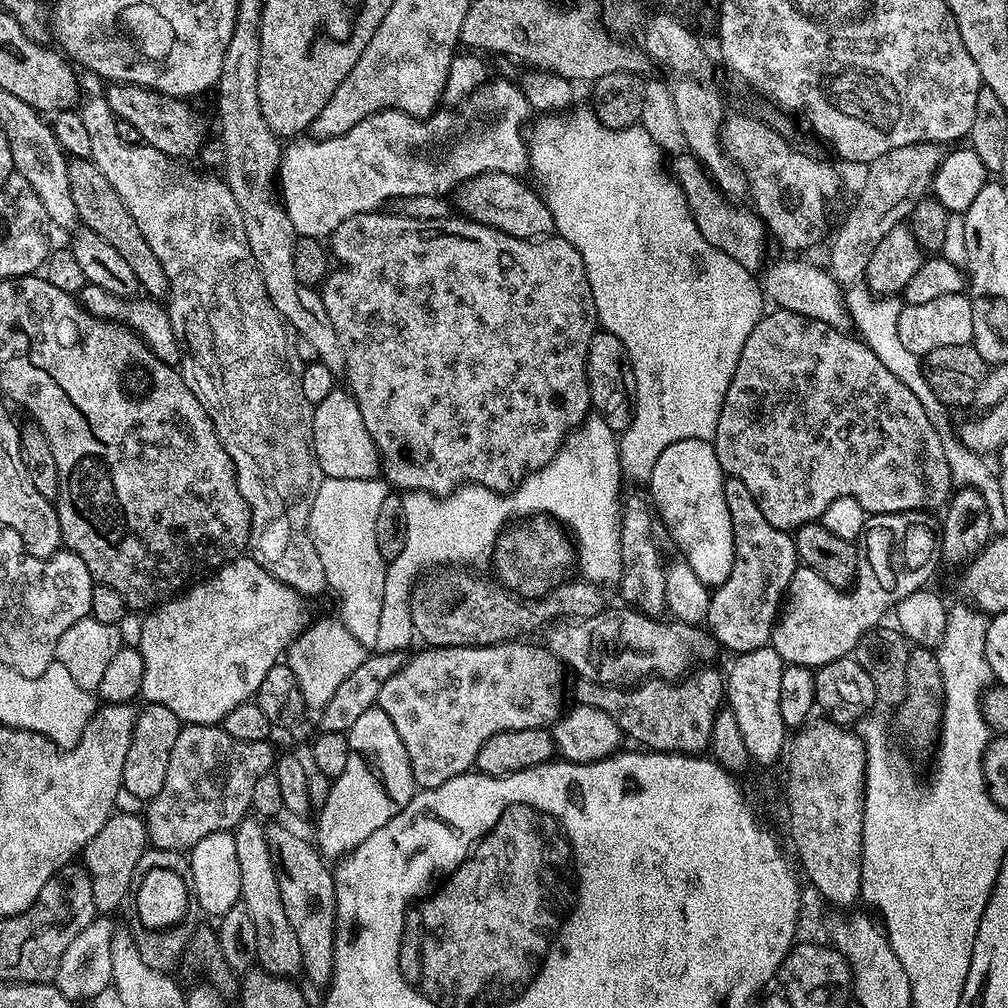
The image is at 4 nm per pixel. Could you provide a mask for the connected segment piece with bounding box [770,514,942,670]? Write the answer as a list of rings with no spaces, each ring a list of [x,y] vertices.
[[[912,514],[867,517],[856,583],[850,590],[830,586],[814,570],[797,567],[770,641],[785,665],[817,670],[836,659],[851,657],[860,640],[873,628],[881,627],[884,612],[876,604],[895,606],[928,584],[936,563],[942,560],[940,541],[935,527],[916,519],[920,518]]]

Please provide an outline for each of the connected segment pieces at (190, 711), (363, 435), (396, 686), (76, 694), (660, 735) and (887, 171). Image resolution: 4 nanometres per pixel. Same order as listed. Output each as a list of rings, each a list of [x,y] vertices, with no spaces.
[[[247,554],[229,560],[196,583],[149,611],[140,624],[138,647],[144,663],[140,696],[149,704],[174,710],[184,724],[216,726],[234,706],[247,704],[255,697],[262,678],[266,678],[275,664],[281,663],[288,647],[309,627],[310,619],[305,597],[278,582]]]
[[[340,386],[333,388],[326,398],[322,398],[322,402],[313,407],[312,421],[314,450],[325,477],[375,480],[381,475],[380,454],[376,451],[374,438],[370,438],[370,430],[366,430],[366,422],[362,422],[362,410],[351,391]]]
[[[528,642],[497,644],[490,648],[425,647],[413,660],[407,659],[398,674],[382,686],[378,707],[390,716],[398,738],[406,746],[417,789],[437,788],[475,765],[478,754],[494,734],[510,730],[548,728],[562,715],[565,665],[547,647],[534,648]]]
[[[53,661],[52,664],[38,678],[26,679],[24,682],[24,692],[20,692],[20,729],[32,731],[36,728],[36,733],[46,737],[60,749],[73,748],[81,740],[90,718],[98,707],[93,693],[82,690],[74,678],[67,673],[66,666]]]
[[[696,672],[685,675],[683,678],[677,679],[673,682],[668,678],[649,678],[635,686],[613,686],[610,684],[593,684],[591,680],[581,679],[580,685],[576,688],[576,700],[586,706],[594,706],[594,710],[602,710],[602,714],[610,714],[610,718],[614,718],[614,722],[618,722],[621,733],[625,737],[628,736],[632,740],[637,740],[637,745],[643,746],[645,749],[653,752],[687,752],[689,754],[704,754],[709,751],[712,742],[712,731],[714,730],[714,718],[719,714],[722,705],[726,700],[726,680],[723,675],[720,676],[716,672]]]
[[[911,144],[898,146],[867,165],[865,172],[868,173],[856,196],[856,206],[837,232],[830,252],[828,271],[840,287],[848,288],[863,281],[874,246],[878,246],[890,230],[901,227],[902,222],[907,221],[916,201],[929,191],[932,176],[945,155],[945,149],[939,144]]]

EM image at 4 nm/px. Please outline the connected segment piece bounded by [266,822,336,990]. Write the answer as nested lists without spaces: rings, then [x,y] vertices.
[[[280,822],[269,823],[266,831],[274,870],[278,874],[278,890],[282,890],[282,906],[286,906],[286,918],[290,918],[290,927],[302,950],[303,975],[308,975],[310,983],[324,990],[332,982],[335,964],[336,877],[329,861],[320,855],[311,839],[303,840],[298,833],[276,823]]]

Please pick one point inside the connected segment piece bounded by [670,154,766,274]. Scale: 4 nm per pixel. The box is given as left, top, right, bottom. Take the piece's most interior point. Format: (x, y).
(727, 227)

